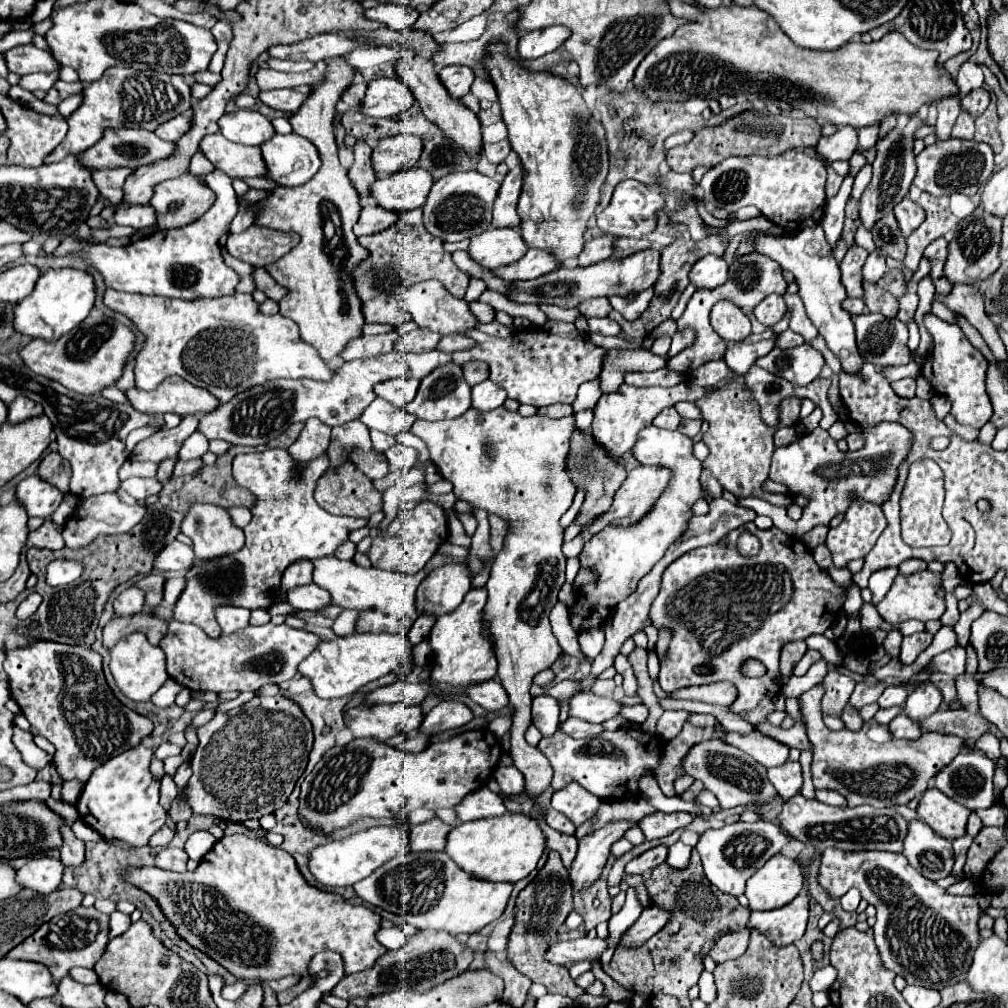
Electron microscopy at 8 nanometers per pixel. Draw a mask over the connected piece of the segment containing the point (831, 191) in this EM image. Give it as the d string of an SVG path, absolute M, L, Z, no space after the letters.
M828 165L827 170L827 181L826 181L826 197L834 197L842 185L842 177Z

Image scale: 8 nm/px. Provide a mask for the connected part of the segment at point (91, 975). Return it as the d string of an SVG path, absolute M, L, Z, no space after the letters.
M75 967L71 969L69 973L72 973L74 979L78 979L80 983L85 985L91 985L98 982L98 977L94 970Z

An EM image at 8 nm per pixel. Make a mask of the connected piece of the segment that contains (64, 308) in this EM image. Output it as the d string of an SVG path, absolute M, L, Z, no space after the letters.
M64 267L64 269L50 269L42 273L34 291L14 309L16 331L30 337L56 341L60 335L68 333L70 329L74 329L78 323L86 319L86 315L94 307L94 299L96 299L94 287L96 285L92 273L86 273L82 269Z

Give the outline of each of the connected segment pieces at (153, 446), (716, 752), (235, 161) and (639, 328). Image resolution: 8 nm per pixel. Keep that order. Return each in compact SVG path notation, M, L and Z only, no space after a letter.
M186 415L178 427L174 429L160 429L154 435L150 435L148 439L140 441L130 459L132 461L154 461L154 463L162 463L164 459L176 459L182 441L192 435L198 427L198 419L194 415Z
M716 739L694 745L692 751L684 757L684 771L694 779L700 779L704 787L718 797L722 809L734 809L738 805L750 805L750 803L762 805L778 795L774 785L768 781L766 767L758 765L744 751Z
M220 133L206 135L200 141L200 151L216 167L228 173L230 177L264 177L266 165L260 155L260 147L242 147L234 145Z
M716 235L706 237L706 239L702 239L702 241L694 241L694 239L688 239L688 237L676 239L672 245L664 247L662 253L660 253L660 255L662 255L662 257L660 257L660 277L658 277L658 281L656 281L656 285L654 285L654 299L650 301L646 313L642 313L642 317L636 319L636 321L626 321L618 311L610 311L608 317L614 319L614 321L618 321L618 323L622 325L622 331L624 331L624 335L626 335L628 339L644 339L644 337L648 337L648 335L652 333L652 329L654 329L658 323L670 319L672 309L676 307L676 303L678 303L682 291L684 291L686 285L688 285L688 271L692 269L692 265L694 265L698 259L702 259L704 255L708 255L708 253L724 255L724 251L726 251L726 245L724 245L722 239L716 237Z

